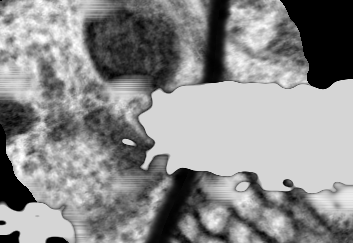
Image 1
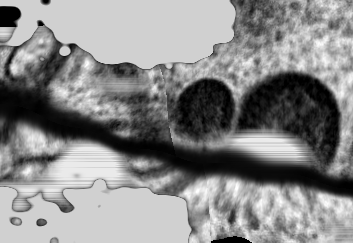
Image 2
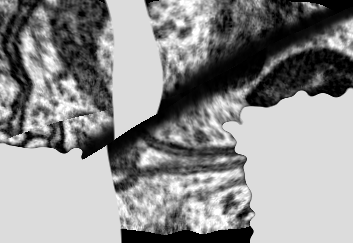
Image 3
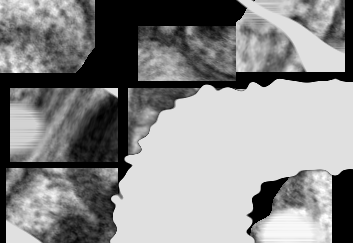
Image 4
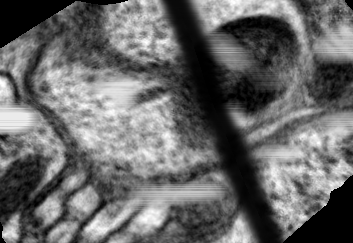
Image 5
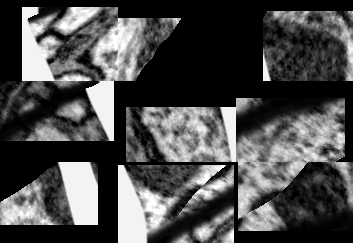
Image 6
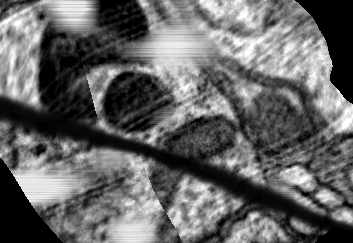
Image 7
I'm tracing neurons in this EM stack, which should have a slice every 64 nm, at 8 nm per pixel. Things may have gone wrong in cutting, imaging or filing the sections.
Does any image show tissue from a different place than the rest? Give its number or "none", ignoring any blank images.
none

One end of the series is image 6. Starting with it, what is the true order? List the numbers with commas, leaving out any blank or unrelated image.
6, 1, 4, 5, 2, 3, 7

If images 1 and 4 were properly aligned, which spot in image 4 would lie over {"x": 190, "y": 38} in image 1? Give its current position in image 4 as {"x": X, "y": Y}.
{"x": 81, "y": 116}

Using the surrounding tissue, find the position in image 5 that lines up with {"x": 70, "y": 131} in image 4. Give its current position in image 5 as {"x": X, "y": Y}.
{"x": 263, "y": 111}

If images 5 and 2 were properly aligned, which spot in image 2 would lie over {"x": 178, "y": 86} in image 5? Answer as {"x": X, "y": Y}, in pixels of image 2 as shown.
{"x": 150, "y": 128}

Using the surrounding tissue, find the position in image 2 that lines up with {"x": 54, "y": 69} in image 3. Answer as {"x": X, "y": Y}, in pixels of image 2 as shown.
{"x": 76, "y": 85}

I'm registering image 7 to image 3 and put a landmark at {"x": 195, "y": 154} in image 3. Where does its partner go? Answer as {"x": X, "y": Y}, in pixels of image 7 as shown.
{"x": 213, "y": 77}

